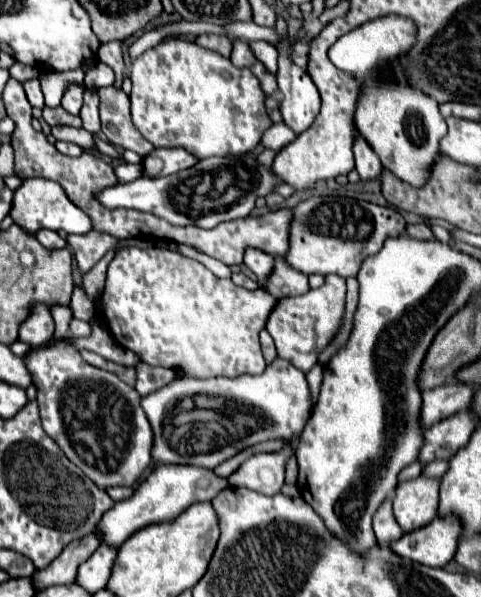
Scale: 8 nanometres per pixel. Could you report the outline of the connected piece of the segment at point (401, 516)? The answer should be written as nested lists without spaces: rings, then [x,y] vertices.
[[[415,478],[397,486],[393,496],[393,514],[403,532],[413,532],[437,516],[439,478]]]

